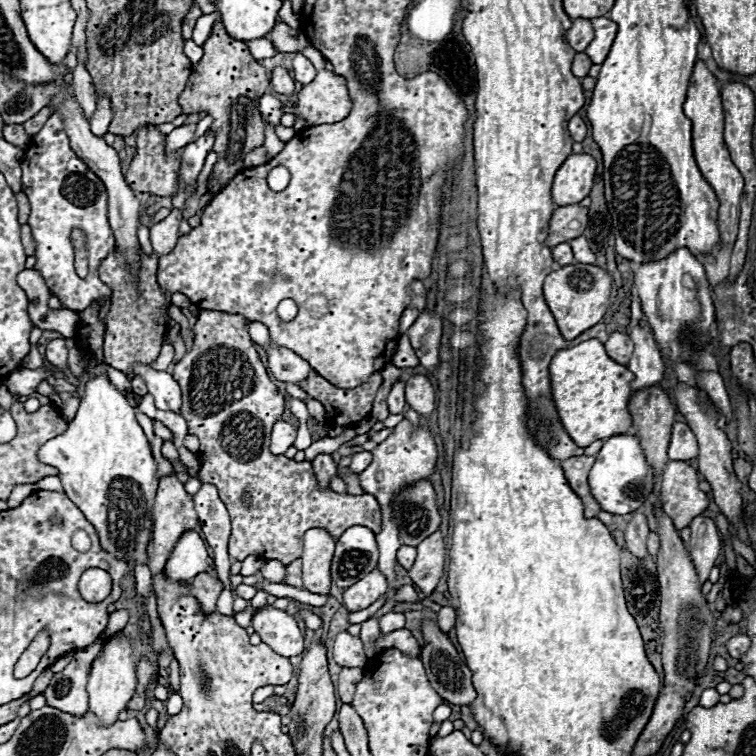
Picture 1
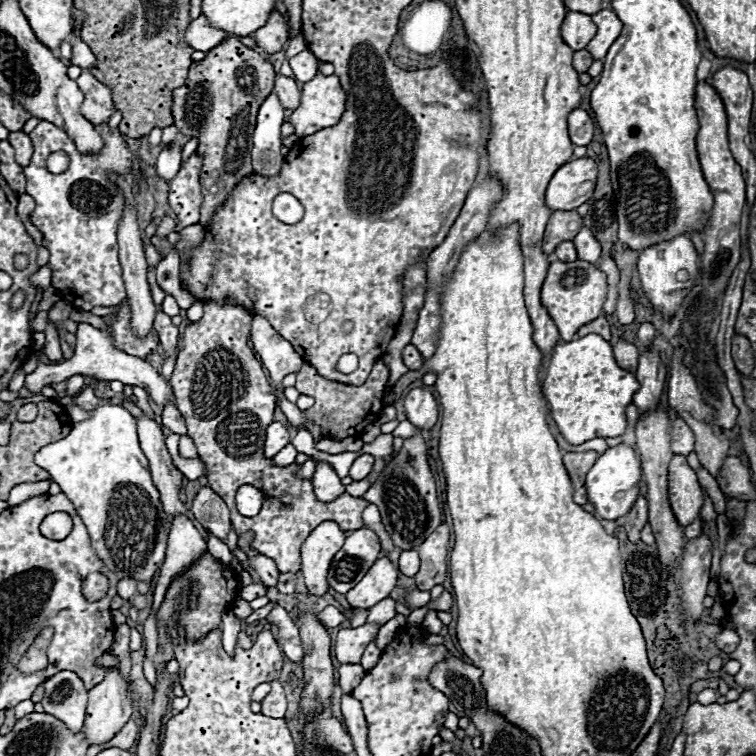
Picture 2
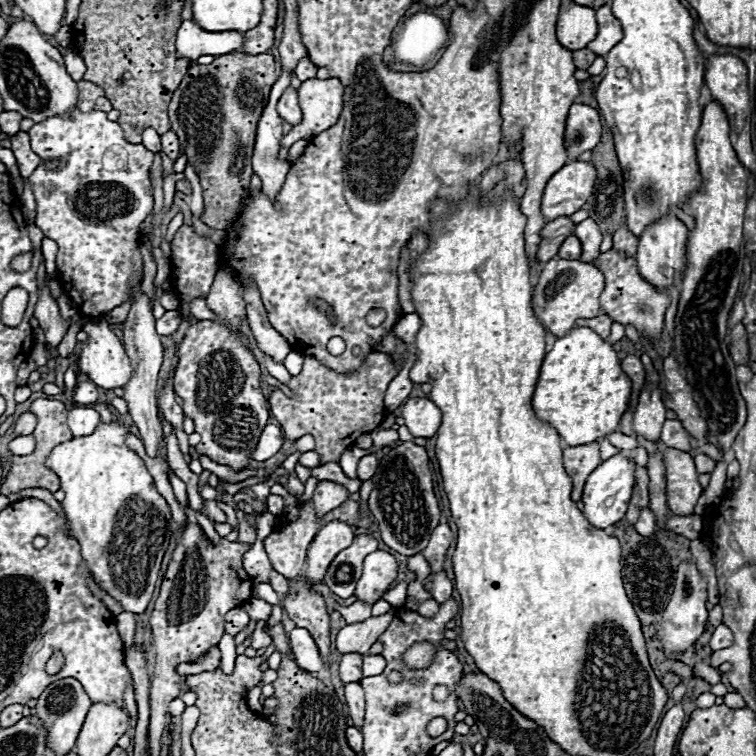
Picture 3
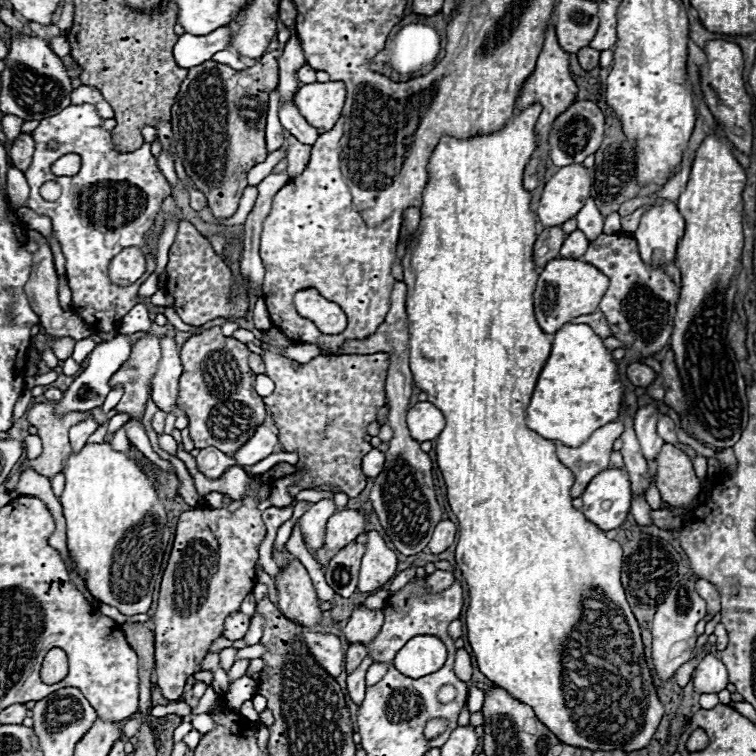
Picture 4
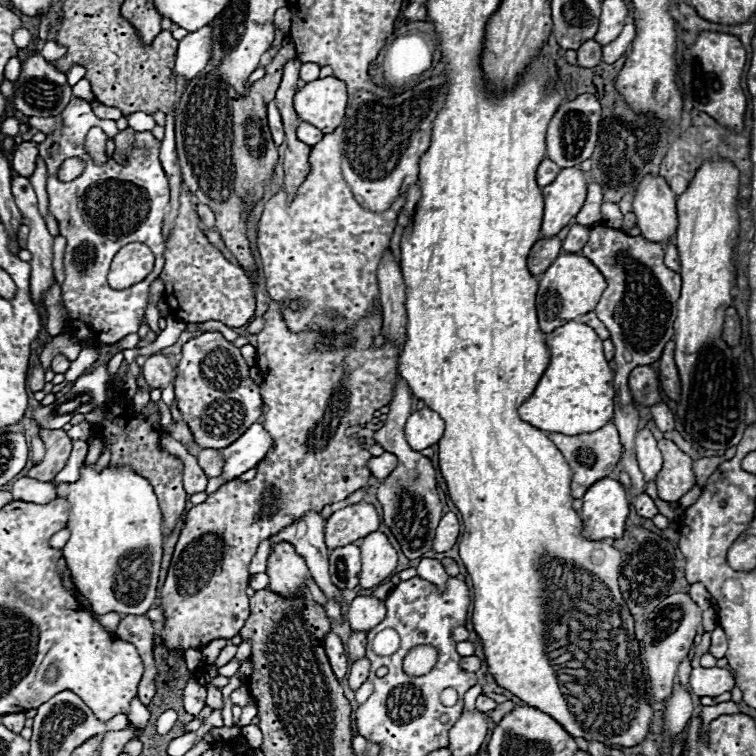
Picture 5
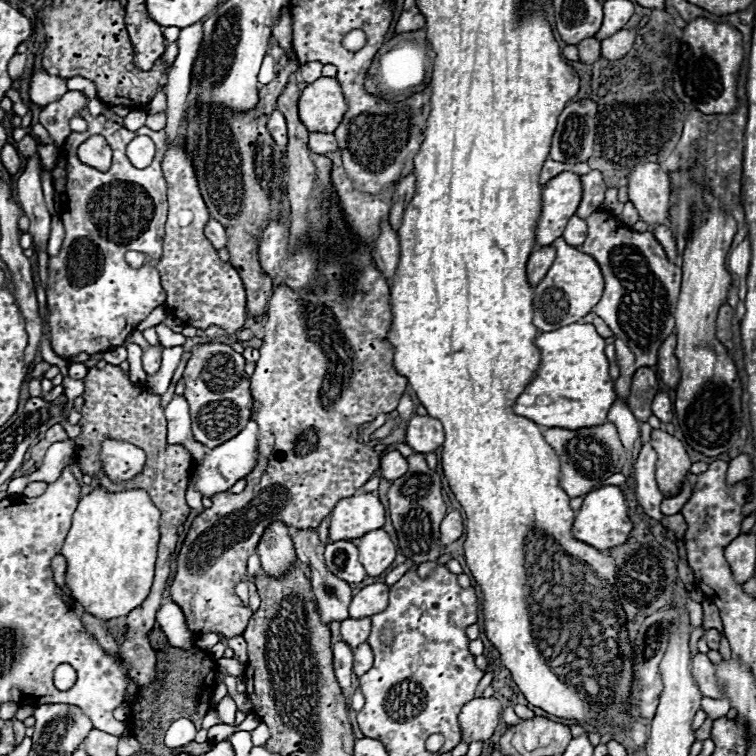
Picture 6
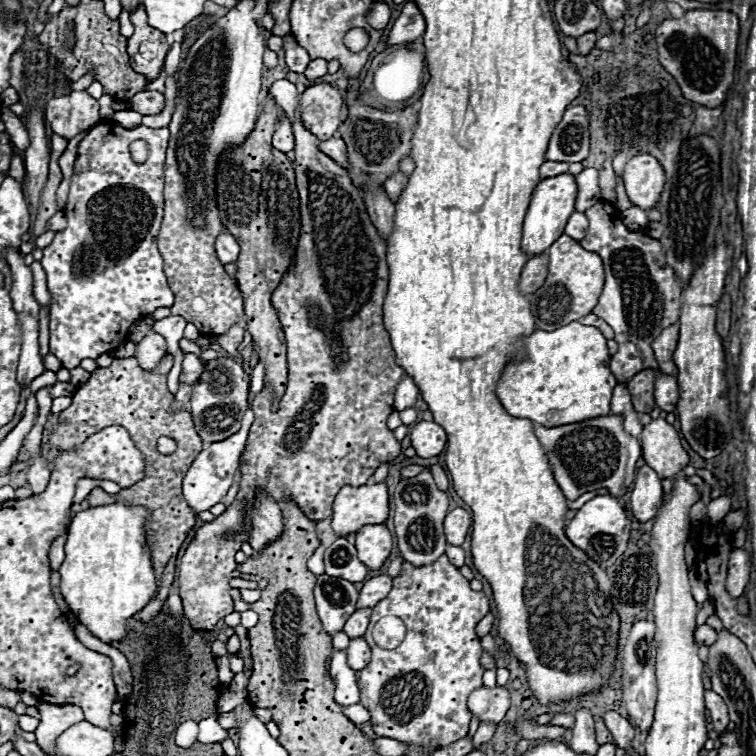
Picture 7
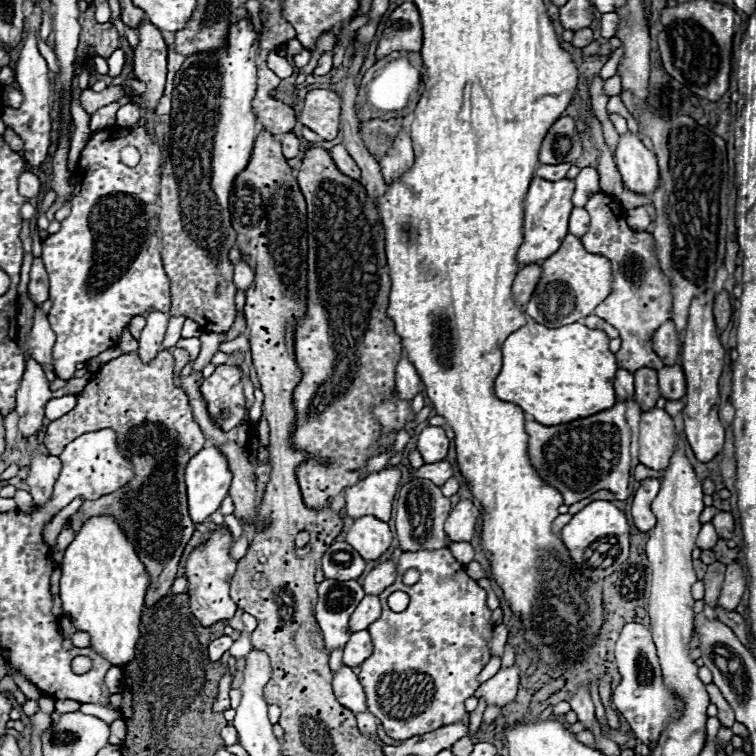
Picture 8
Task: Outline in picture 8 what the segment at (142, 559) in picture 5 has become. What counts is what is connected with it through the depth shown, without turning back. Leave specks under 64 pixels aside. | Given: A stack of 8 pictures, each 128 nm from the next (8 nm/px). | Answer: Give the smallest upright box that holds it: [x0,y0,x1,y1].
[60,516,150,668]

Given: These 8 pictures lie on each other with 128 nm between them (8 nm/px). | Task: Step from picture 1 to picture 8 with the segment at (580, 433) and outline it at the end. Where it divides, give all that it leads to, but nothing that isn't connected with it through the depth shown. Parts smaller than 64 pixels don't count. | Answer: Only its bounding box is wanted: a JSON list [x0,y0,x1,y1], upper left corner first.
[494,322,618,426]

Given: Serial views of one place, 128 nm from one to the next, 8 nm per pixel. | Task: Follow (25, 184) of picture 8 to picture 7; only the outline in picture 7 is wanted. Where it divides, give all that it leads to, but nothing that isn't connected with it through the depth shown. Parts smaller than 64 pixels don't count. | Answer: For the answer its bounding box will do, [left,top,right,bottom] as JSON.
[8,154,26,184]

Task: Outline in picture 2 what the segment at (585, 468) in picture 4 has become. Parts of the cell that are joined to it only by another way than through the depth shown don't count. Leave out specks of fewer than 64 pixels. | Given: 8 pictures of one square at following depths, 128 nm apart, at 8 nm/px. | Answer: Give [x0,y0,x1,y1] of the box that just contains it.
[564,450,598,506]

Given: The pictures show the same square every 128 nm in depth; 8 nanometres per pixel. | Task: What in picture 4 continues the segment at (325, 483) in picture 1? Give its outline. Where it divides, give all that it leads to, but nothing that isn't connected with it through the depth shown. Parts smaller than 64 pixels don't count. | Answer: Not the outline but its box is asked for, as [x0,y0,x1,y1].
[298,500,336,558]

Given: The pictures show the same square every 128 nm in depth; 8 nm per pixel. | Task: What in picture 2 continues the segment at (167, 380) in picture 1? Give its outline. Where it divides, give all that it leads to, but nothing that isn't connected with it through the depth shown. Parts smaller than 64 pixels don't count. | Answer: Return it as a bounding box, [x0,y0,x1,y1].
[26,324,174,404]

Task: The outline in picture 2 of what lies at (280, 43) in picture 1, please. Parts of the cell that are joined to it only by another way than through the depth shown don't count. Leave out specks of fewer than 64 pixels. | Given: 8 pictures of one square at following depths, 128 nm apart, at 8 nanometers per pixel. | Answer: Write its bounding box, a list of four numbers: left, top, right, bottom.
[252,10,288,54]

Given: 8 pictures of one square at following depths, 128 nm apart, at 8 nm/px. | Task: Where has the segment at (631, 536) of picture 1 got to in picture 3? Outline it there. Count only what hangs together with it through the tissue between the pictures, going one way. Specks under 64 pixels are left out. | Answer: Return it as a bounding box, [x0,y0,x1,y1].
[626,466,648,524]

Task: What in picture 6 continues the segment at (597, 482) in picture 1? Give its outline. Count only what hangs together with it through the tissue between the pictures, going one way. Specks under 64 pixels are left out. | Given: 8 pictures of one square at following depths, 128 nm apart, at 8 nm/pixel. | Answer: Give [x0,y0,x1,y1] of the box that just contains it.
[572,486,632,552]

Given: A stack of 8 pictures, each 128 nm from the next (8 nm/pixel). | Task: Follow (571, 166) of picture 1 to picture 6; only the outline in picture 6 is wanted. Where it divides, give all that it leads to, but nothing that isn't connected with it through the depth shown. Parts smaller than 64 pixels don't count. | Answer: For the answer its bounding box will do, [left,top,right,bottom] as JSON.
[536,172,582,246]

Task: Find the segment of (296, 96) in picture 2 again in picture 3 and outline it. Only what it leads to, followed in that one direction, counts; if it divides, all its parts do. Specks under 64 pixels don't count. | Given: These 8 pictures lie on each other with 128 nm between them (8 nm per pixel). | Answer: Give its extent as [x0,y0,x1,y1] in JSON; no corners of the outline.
[278,88,302,126]

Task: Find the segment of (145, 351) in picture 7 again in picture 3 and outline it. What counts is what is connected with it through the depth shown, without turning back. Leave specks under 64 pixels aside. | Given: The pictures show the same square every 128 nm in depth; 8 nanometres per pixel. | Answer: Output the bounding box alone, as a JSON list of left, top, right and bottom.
[158,388,184,428]

